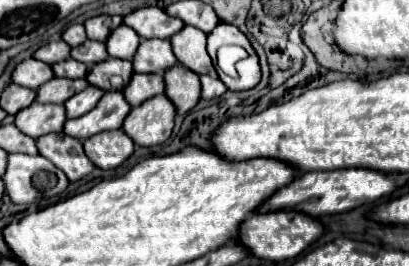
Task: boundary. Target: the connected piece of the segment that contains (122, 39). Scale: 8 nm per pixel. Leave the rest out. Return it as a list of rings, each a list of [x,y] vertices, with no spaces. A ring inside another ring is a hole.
[[[121,24],[121,28],[115,28],[115,32],[111,32],[111,36],[105,40],[105,46],[107,46],[107,52],[111,58],[133,60],[139,40],[141,38],[137,36],[137,32],[133,32],[131,28]]]

